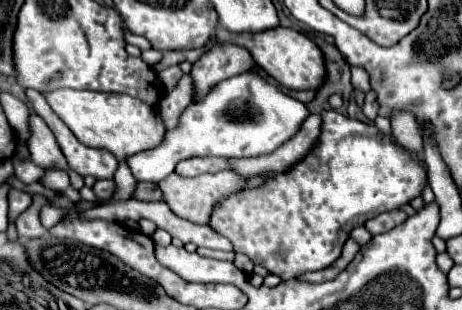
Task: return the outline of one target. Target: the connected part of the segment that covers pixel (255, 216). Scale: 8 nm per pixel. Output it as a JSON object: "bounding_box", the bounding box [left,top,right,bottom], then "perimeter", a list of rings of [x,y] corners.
{"bounding_box":[210,111,428,279],"perimeter":[[[324,111],[322,121],[322,135],[302,161],[284,173],[276,173],[258,189],[244,189],[230,195],[216,205],[210,219],[210,227],[228,237],[236,253],[248,255],[256,265],[264,265],[282,279],[294,279],[308,271],[326,269],[340,257],[354,227],[364,225],[378,213],[400,209],[414,197],[420,197],[428,185],[426,167],[404,151],[390,135],[380,133],[374,123],[368,125],[336,111]]]}

